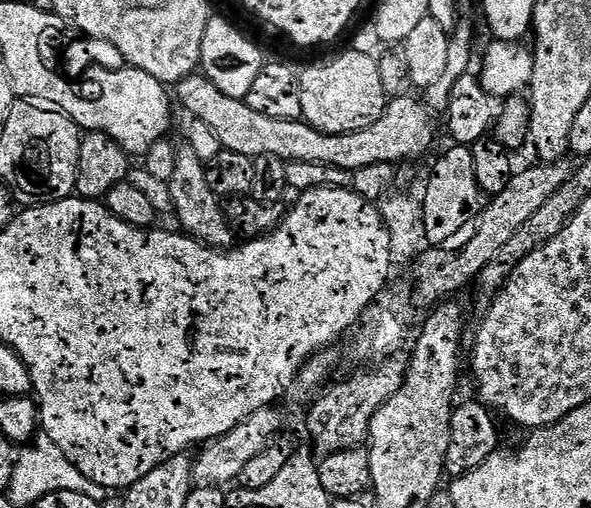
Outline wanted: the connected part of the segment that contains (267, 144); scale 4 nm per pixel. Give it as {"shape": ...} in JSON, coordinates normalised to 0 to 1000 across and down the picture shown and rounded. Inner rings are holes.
{"shape":[[[345,146],[318,150],[296,167],[298,203],[306,203],[327,236],[357,248],[376,291],[425,309],[460,303],[484,319],[547,319],[547,327],[574,327],[574,335],[594,341],[614,335],[614,327],[672,327],[677,315],[706,315],[724,303],[733,283],[734,222],[717,195],[706,191],[704,197],[702,191],[699,185],[663,191],[653,203],[641,240],[628,240],[628,248],[614,256],[594,264],[553,264],[533,256],[511,234],[452,232],[452,224],[425,217],[413,197],[377,185],[377,177],[371,177],[371,169],[357,163]]]}

